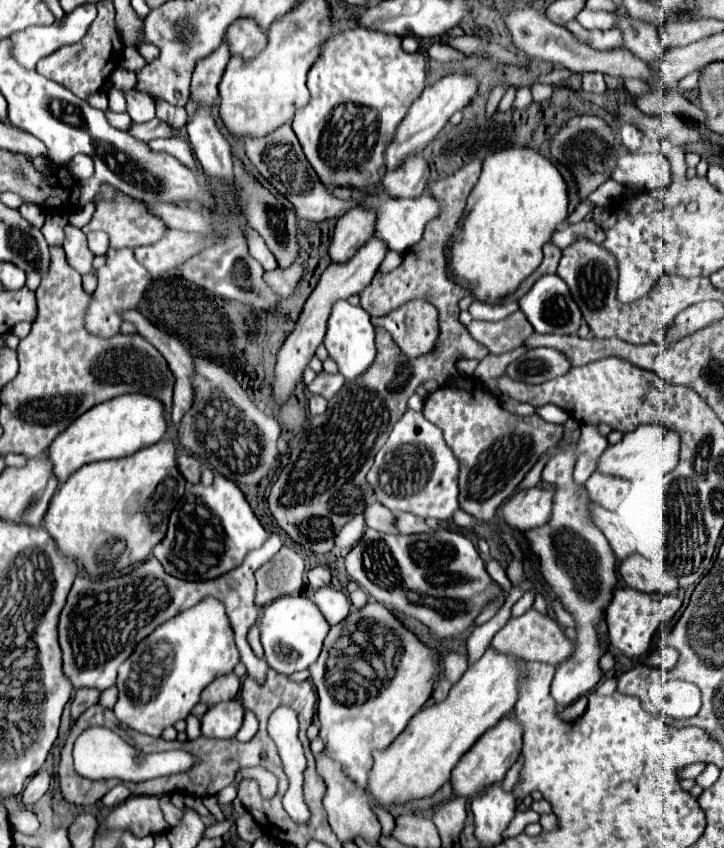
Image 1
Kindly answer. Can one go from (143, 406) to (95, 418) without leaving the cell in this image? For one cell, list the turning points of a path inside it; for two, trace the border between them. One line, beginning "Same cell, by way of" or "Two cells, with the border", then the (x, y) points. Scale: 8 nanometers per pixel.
Same cell, by way of (119, 412)

